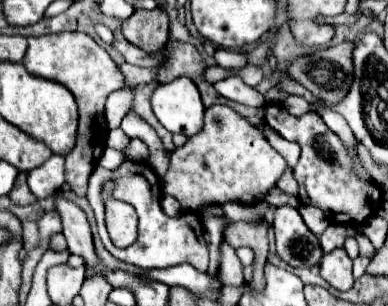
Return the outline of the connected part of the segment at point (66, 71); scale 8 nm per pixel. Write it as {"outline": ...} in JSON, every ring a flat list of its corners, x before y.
{"outline":[[58,33,58,35,42,35,42,37,28,37,28,49,24,57,24,67,32,75,40,75,44,79,58,81,66,85,72,95,76,97,80,123,76,136,76,143,72,151,66,155,66,183,72,187,76,195,86,195,88,177,96,167,104,151,104,137,106,137,106,121,104,121,104,103,106,97,124,87,124,77,110,55,86,33]]}

